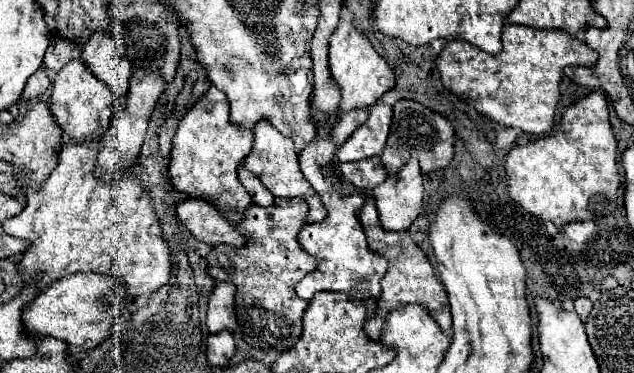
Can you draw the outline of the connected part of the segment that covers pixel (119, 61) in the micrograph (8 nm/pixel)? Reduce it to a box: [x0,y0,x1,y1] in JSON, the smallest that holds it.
[81,32,131,98]

